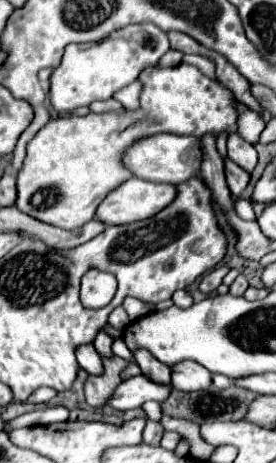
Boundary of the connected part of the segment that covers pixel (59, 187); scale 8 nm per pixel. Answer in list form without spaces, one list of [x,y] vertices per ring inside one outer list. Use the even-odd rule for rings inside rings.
[[[174,65],[168,69],[148,67],[138,77],[144,83],[138,111],[88,113],[84,117],[58,117],[50,121],[28,143],[24,167],[18,173],[16,207],[36,219],[60,229],[78,229],[94,219],[100,201],[120,183],[134,177],[122,163],[126,147],[138,139],[158,133],[202,137],[210,131],[228,135],[228,155],[242,169],[256,167],[256,149],[238,135],[236,97],[220,81],[208,79],[194,65]]]

